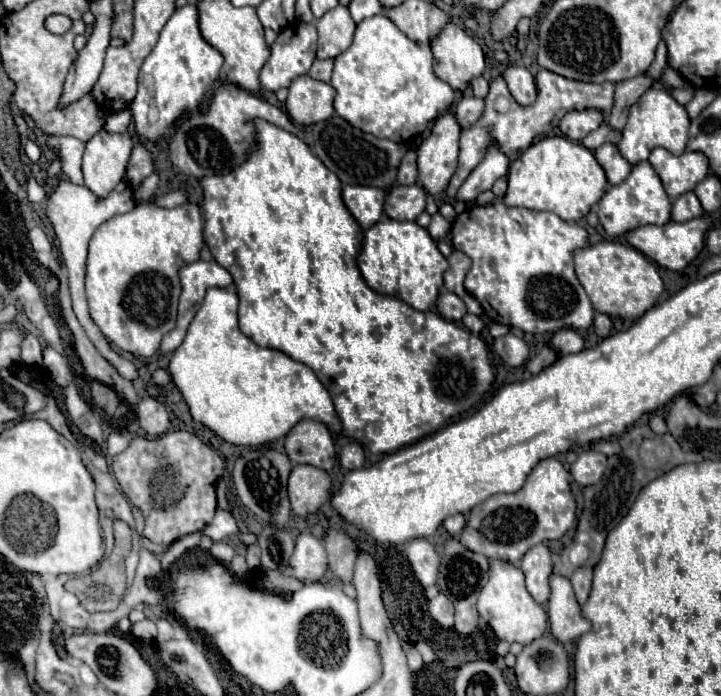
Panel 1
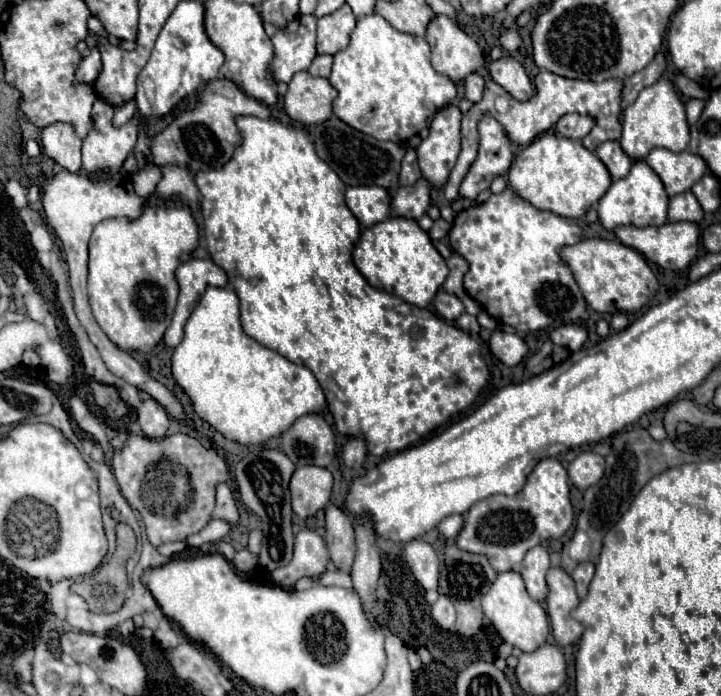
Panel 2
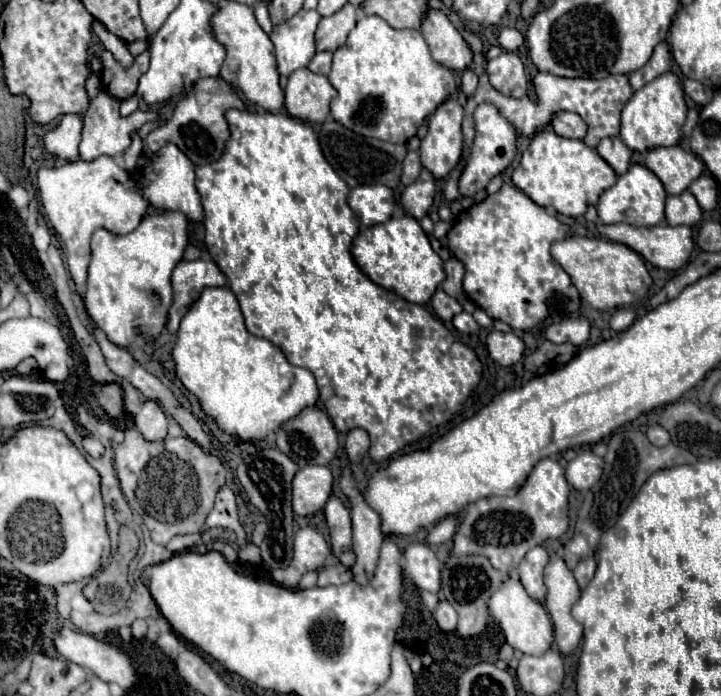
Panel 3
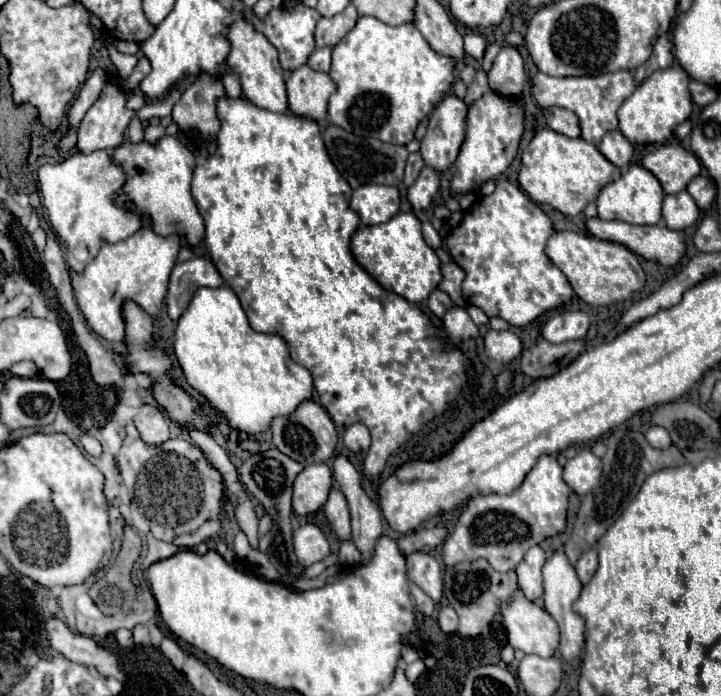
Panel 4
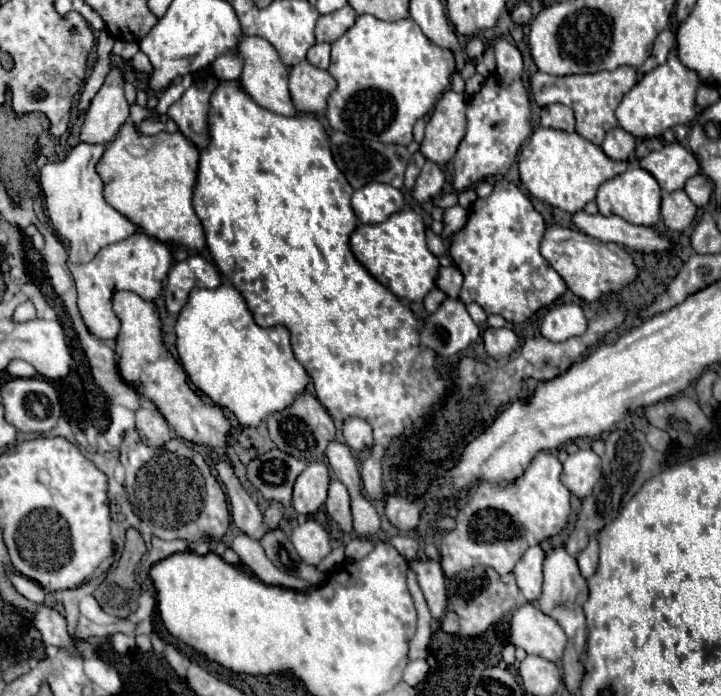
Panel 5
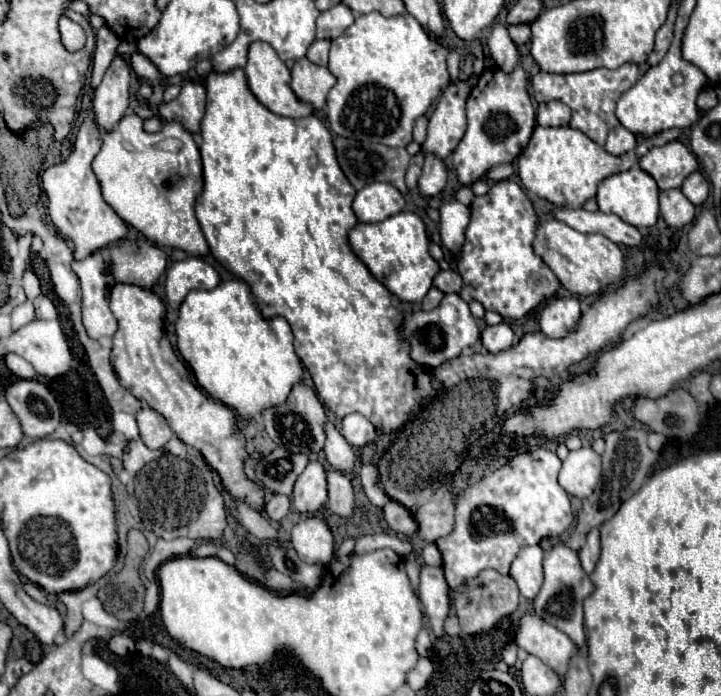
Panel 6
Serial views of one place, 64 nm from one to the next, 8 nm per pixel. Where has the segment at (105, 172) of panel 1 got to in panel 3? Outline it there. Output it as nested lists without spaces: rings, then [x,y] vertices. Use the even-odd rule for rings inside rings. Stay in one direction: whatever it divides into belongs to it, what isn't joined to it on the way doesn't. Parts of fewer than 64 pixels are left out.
[[[102,90],[96,96],[96,100],[92,100],[92,104],[86,110],[84,128],[82,128],[82,140],[80,140],[80,158],[82,160],[94,160],[96,156],[102,156],[102,154],[108,154],[108,156],[122,154],[130,146],[130,134],[134,130],[138,130],[148,120],[160,118],[160,114],[150,108],[140,108],[140,110],[132,112],[130,116],[120,116],[120,104],[122,104],[122,100],[114,98],[106,90]]]

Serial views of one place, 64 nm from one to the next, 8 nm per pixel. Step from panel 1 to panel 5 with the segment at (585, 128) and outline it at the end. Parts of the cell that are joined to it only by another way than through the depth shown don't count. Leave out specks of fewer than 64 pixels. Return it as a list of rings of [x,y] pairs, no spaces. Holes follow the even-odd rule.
[[[548,104],[540,112],[542,126],[574,132],[574,112],[564,104]]]

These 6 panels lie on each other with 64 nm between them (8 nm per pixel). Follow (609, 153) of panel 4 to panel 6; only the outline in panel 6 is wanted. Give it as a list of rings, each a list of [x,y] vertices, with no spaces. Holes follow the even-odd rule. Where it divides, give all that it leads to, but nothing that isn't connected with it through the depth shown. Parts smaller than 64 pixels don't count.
[[[624,126],[612,128],[612,132],[608,134],[608,140],[604,144],[604,148],[608,152],[616,154],[616,156],[630,152],[634,146],[636,146],[636,136],[628,128],[624,128]]]

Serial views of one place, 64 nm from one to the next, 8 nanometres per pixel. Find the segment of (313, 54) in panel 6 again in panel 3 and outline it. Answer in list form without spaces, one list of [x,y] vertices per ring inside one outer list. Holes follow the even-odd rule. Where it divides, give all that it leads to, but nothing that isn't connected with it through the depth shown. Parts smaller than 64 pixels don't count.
[[[316,52],[314,58],[310,60],[308,68],[316,74],[328,74],[330,72],[330,64],[332,64],[332,52]]]

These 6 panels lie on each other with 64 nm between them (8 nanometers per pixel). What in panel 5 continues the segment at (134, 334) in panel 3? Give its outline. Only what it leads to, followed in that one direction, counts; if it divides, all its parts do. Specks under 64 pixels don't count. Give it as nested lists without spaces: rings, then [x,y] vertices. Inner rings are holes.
[[[140,230],[122,242],[102,248],[96,254],[96,258],[92,258],[88,264],[68,262],[68,268],[78,288],[78,308],[90,334],[100,340],[114,340],[120,332],[120,320],[112,312],[114,292],[132,290],[140,294],[144,300],[156,300],[162,292],[162,280],[166,278],[170,264],[172,264],[170,246]]]

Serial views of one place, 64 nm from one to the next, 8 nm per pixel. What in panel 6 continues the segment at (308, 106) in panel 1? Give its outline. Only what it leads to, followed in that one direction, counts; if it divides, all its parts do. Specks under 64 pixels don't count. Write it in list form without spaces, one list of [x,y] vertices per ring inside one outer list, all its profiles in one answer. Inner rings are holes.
[[[300,58],[292,68],[292,90],[294,94],[314,104],[316,110],[324,108],[324,98],[328,96],[330,88],[336,84],[336,78],[330,74],[326,66],[312,64],[308,58]]]

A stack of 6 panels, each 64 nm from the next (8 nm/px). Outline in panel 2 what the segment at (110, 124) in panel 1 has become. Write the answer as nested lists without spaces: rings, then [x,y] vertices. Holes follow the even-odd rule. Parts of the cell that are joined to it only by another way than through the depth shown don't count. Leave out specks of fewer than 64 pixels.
[[[130,100],[130,102],[122,104],[122,106],[116,110],[116,114],[114,114],[114,124],[116,124],[116,126],[126,124],[134,114],[136,114],[136,102]]]

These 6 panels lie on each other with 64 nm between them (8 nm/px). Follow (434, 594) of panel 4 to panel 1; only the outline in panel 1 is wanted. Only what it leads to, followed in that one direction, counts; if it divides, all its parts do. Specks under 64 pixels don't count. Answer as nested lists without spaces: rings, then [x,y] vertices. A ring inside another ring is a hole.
[[[416,538],[406,544],[406,558],[410,560],[410,566],[414,570],[414,576],[422,586],[434,586],[436,576],[438,576],[438,564],[440,556],[436,554],[434,546],[424,540]]]

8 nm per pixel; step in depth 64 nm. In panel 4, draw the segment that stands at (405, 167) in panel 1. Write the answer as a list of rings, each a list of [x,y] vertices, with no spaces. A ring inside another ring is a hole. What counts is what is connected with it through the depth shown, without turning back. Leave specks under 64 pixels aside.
[[[414,152],[414,154],[408,156],[408,162],[406,162],[406,176],[404,176],[404,184],[406,184],[406,186],[412,186],[412,184],[414,184],[416,176],[418,176],[420,170],[422,170],[422,166],[424,166],[424,160],[422,160],[420,152]]]

